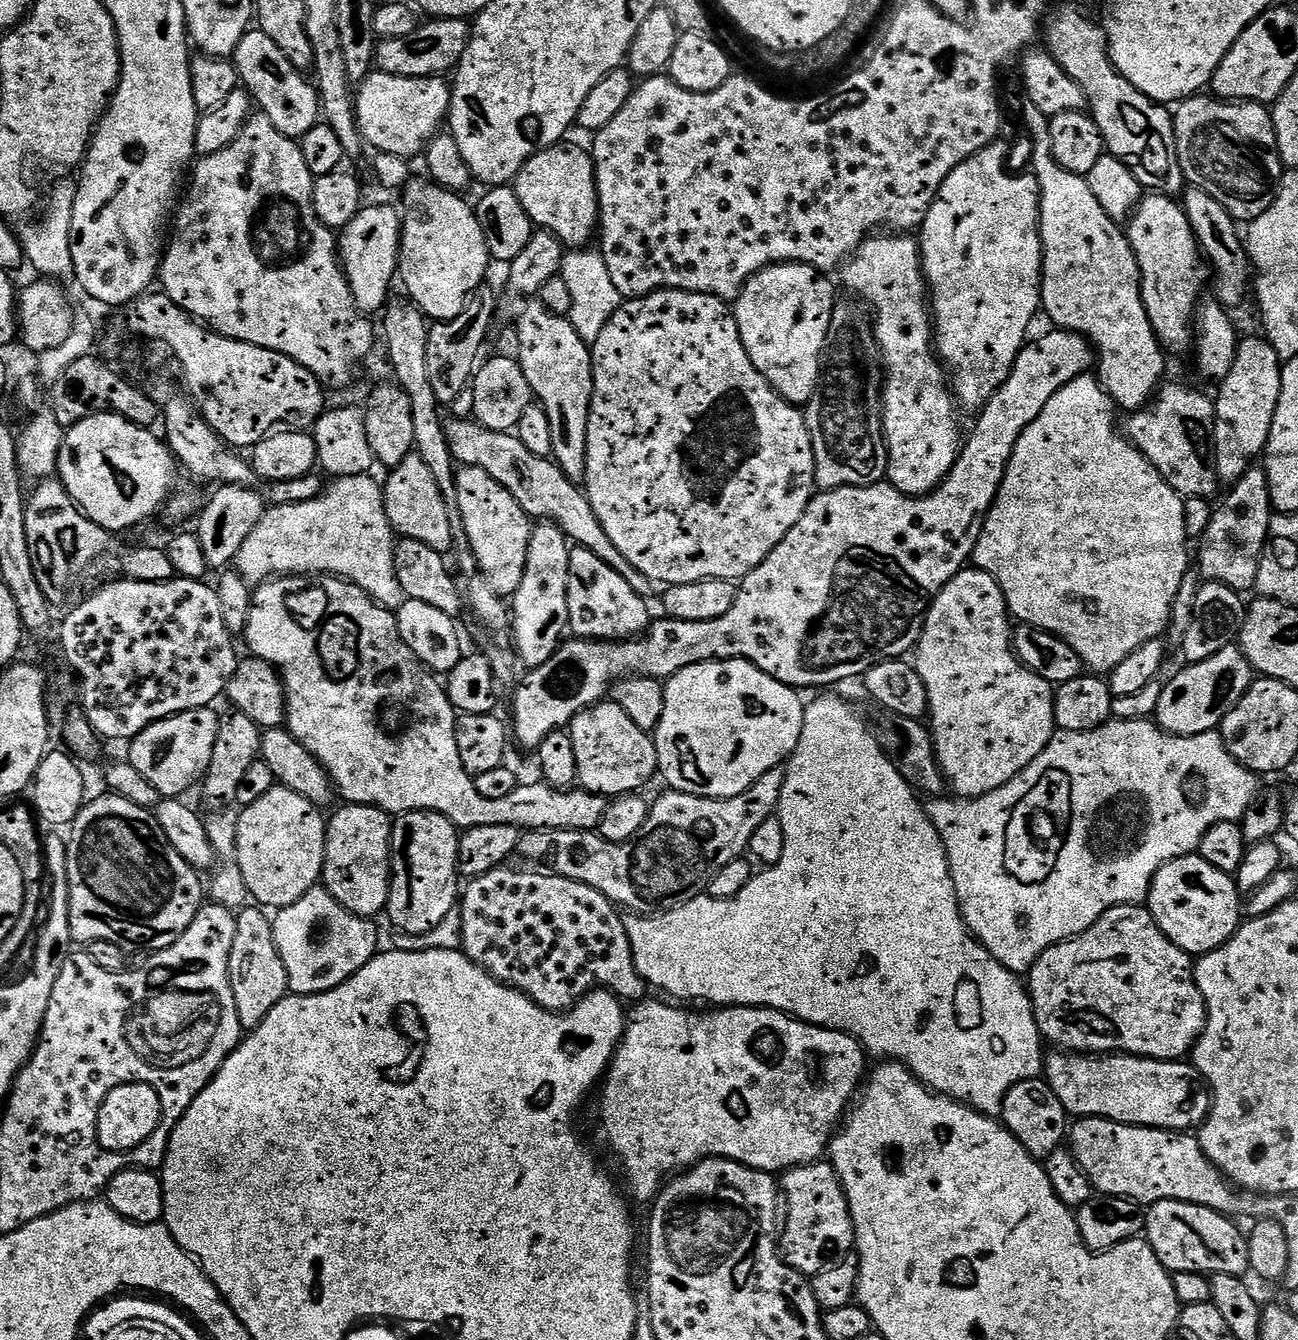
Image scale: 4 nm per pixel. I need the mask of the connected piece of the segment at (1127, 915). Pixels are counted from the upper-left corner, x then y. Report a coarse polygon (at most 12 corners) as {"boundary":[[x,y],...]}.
{"boundary":[[1106,910],[1026,973],[1041,1037],[1179,1060],[1208,1021],[1193,957]]}

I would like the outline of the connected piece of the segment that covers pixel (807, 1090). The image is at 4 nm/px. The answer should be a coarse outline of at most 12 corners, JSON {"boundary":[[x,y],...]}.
{"boundary":[[773,1008],[631,1009],[600,1132],[629,1197],[817,1163],[864,1047]]}

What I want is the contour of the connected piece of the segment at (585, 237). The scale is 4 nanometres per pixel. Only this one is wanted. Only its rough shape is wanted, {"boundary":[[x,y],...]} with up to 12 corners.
{"boundary":[[576,144],[536,152],[516,175],[522,210],[565,249],[600,223],[596,166]]}

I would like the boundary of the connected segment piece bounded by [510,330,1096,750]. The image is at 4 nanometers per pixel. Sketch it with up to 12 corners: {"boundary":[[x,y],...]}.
{"boundary":[[1025,343],[927,496],[817,491],[710,622],[565,639],[539,748],[616,681],[748,660],[797,690],[920,643],[1022,430],[1096,352]]}

